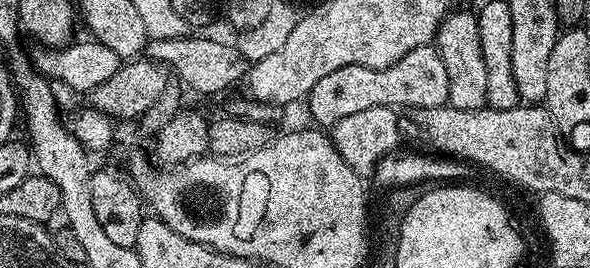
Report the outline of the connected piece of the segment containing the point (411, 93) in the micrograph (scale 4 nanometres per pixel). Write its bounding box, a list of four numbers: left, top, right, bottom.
[306,45,449,129]

